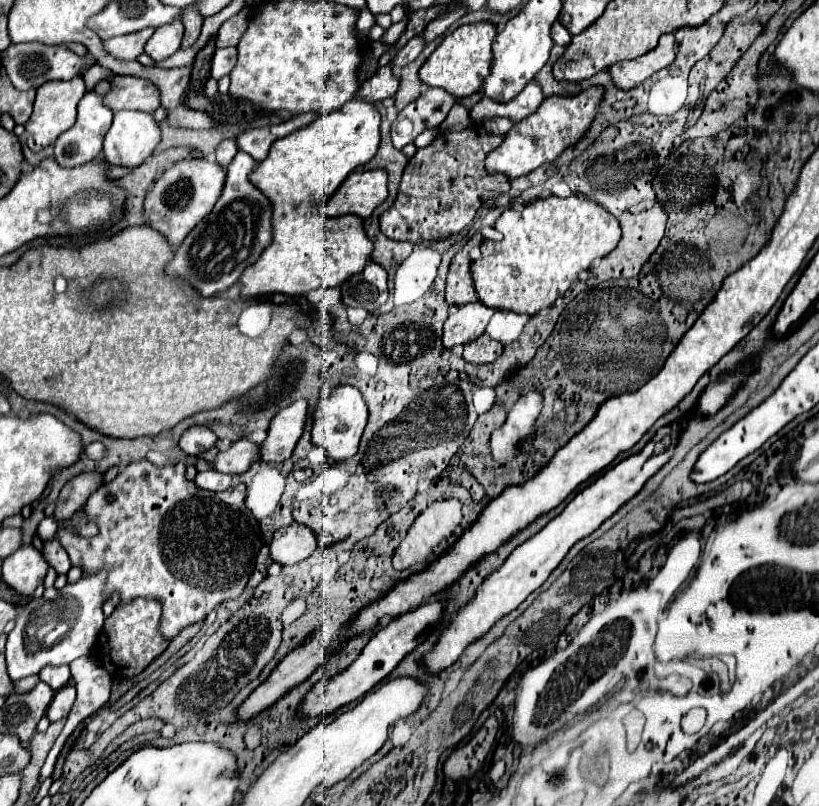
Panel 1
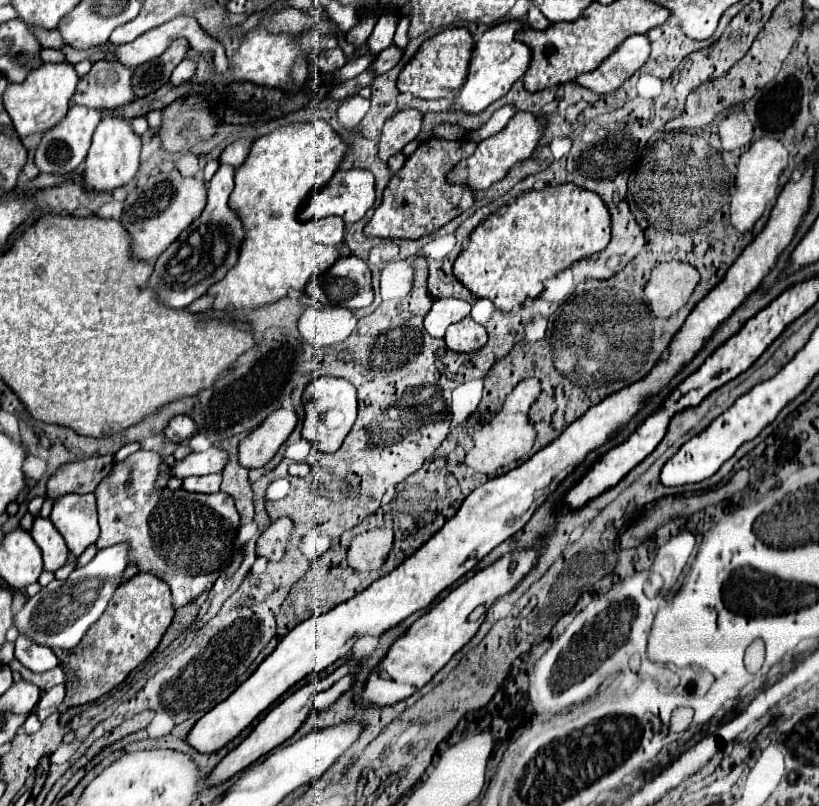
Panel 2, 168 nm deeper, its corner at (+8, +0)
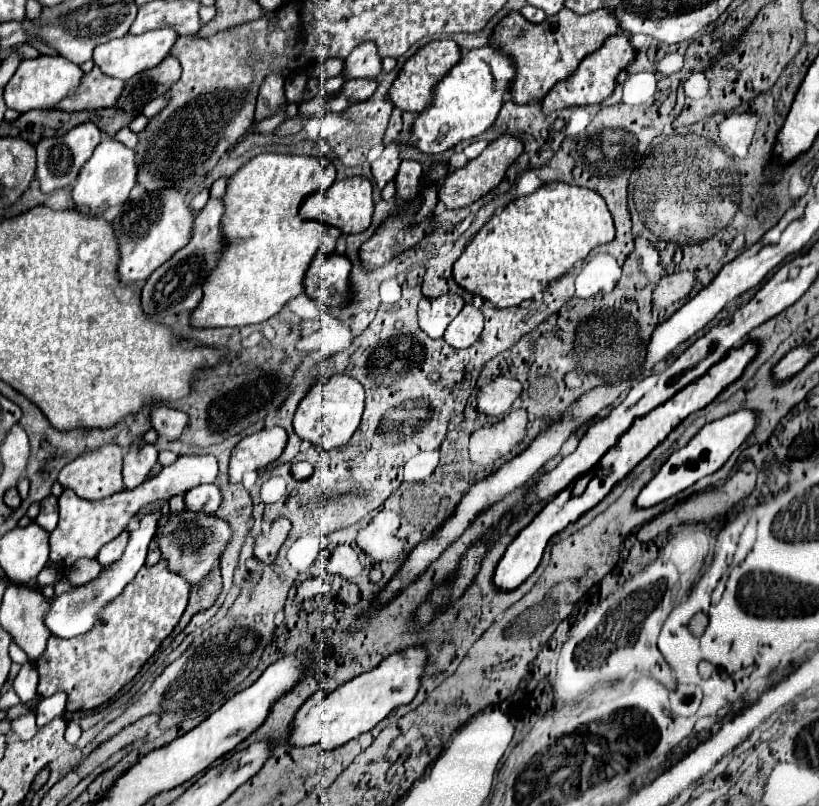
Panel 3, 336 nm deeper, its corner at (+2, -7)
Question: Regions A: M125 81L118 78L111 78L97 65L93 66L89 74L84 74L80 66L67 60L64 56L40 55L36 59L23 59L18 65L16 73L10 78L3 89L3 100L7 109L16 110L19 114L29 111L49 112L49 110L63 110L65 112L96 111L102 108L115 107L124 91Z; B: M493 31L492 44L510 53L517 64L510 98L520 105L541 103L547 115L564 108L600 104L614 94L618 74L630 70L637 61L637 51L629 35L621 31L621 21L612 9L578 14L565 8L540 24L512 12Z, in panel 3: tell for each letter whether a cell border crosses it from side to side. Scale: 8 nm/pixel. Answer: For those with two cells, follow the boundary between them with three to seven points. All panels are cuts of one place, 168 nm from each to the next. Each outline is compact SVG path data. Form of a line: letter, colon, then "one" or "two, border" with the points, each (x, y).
A: two, border (84, 74), (80, 84), (57, 108)
B: two, border (621, 32), (609, 37), (590, 53), (577, 67), (576, 72), (560, 81), (541, 102)

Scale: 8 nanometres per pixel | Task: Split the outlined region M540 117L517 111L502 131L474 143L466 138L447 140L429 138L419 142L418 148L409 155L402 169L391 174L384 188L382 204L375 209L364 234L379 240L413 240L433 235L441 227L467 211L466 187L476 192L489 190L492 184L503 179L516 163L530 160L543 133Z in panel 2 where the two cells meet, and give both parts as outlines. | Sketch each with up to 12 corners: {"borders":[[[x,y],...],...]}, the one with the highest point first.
{"borders":[[[517,111],[502,131],[477,143],[448,182],[489,190],[530,160],[544,126]],[[466,138],[419,142],[391,174],[364,234],[433,235],[467,211],[448,182],[473,155]]]}

